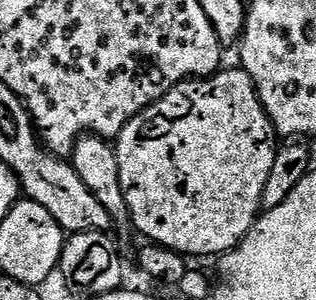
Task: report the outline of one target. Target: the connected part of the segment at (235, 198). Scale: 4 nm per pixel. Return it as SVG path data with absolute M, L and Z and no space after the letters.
M239 66L227 68L225 67L212 76L184 80L178 86L174 86L162 99L154 101L145 112L134 117L114 140L118 178L122 182L122 194L126 198L131 227L133 229L136 227L145 236L143 238L145 241L166 246L170 250L179 252L185 258L193 258L192 256L219 258L231 248L238 247L242 238L246 238L246 234L250 234L250 230L256 225L257 216L261 215L262 194L266 190L266 182L270 178L270 166L274 166L276 157L278 147L276 130L268 121L268 115L258 98L250 74L246 74L244 69Z

